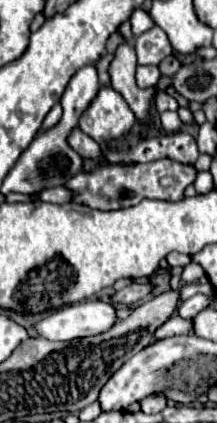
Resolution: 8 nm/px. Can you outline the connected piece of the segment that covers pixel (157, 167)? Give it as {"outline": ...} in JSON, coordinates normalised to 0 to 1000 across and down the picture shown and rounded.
{"outline":[[[719,376],[691,385],[627,390],[516,390],[452,385],[415,404],[369,404],[359,414],[304,428],[304,447],[332,456],[332,475],[396,485],[452,499],[535,499],[636,485],[654,470],[737,470],[737,475],[839,475],[848,447],[903,428],[912,400],[802,376]]]}

